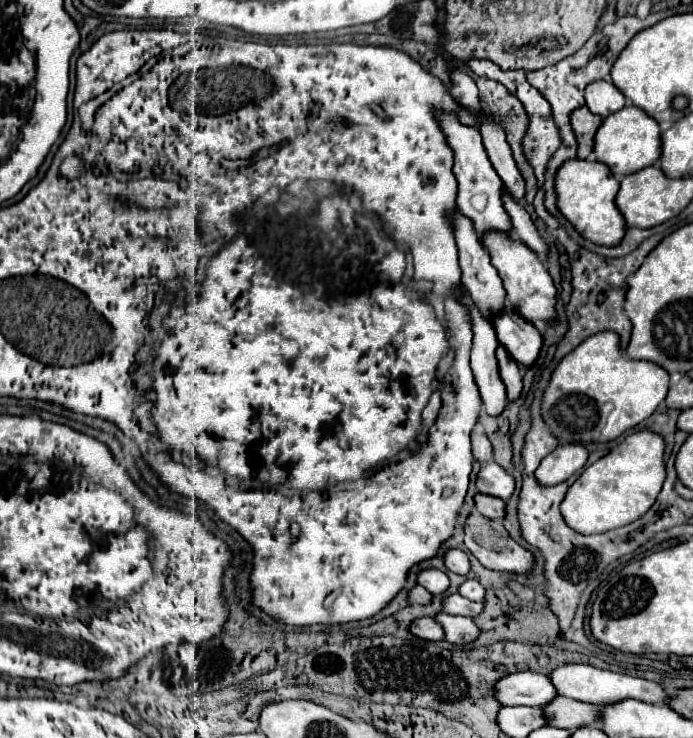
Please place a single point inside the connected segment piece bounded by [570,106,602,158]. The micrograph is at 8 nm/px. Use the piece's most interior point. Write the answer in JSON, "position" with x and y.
{"position":[584,123]}

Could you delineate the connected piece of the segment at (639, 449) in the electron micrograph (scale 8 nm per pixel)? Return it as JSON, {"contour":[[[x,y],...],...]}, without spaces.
{"contour":[[[640,430],[626,436],[604,458],[588,466],[568,488],[568,494],[560,504],[566,524],[576,532],[602,534],[644,516],[666,480],[664,448],[664,438],[652,430]]]}

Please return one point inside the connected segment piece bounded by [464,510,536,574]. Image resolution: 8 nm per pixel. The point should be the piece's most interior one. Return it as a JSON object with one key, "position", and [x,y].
{"position":[486,539]}

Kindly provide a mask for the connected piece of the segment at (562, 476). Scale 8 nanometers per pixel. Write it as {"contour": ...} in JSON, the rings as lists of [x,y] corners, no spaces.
{"contour":[[[560,444],[552,454],[548,454],[536,470],[536,478],[544,486],[554,486],[568,480],[572,474],[584,468],[588,460],[588,450],[584,444]]]}

